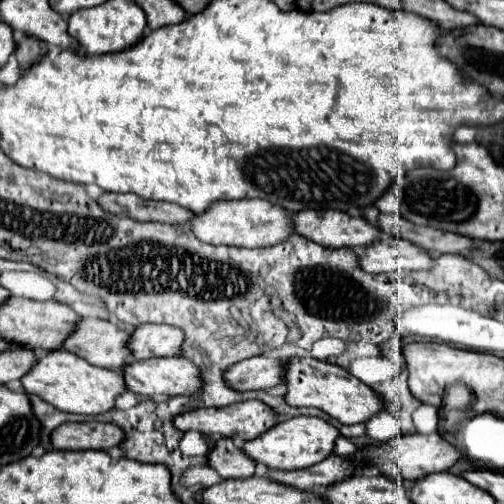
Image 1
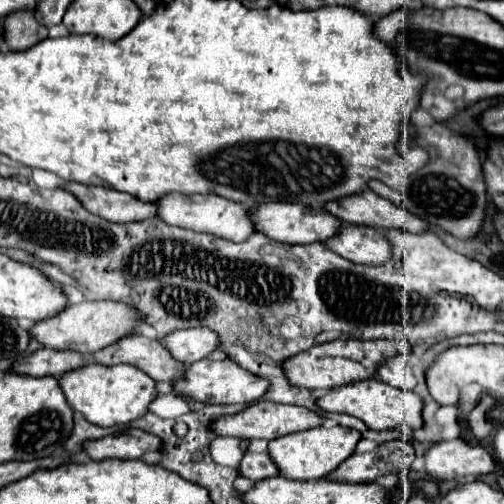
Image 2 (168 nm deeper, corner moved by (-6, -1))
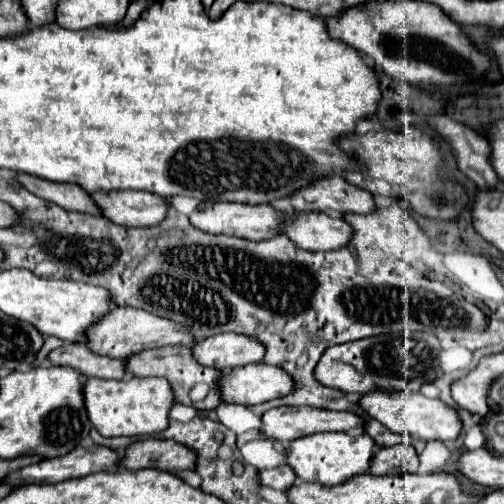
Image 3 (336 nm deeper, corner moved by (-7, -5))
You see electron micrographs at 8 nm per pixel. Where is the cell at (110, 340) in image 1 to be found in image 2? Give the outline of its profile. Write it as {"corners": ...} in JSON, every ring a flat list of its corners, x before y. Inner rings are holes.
{"corners":[[129,333,109,347,99,349,93,353,93,359,101,365,133,365,155,381,173,381,183,373,183,365,157,339,147,339,139,333]]}

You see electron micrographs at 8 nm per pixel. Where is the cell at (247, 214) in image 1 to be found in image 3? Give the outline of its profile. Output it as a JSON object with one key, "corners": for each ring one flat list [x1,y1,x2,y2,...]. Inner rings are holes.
{"corners":[[100,191,90,197,100,207,102,217,126,227,154,227,168,211,166,201,148,191]]}

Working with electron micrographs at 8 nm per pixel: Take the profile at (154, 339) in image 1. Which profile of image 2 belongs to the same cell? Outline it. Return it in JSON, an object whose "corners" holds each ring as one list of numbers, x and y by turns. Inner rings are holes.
{"corners":[[205,327,181,329,175,333,167,333,161,339,161,343,177,361,189,365,207,357,211,351,217,349,217,335]]}

